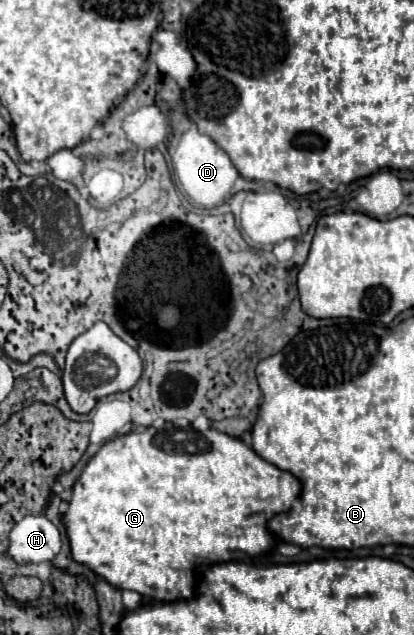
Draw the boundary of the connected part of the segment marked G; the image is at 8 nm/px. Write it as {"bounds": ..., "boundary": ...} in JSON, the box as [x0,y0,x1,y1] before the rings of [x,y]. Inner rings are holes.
{"bounds":[64,423,302,601],"boundary":[[[166,423],[164,427],[148,427],[144,433],[128,433],[122,437],[114,437],[108,443],[102,445],[102,449],[88,461],[84,467],[80,479],[76,481],[72,489],[72,499],[68,503],[68,511],[64,513],[64,525],[66,533],[70,533],[70,547],[72,547],[72,557],[78,563],[88,565],[94,573],[102,575],[108,583],[112,583],[118,589],[130,589],[140,593],[142,597],[150,597],[154,601],[180,601],[190,599],[196,595],[196,569],[202,569],[206,565],[216,565],[216,563],[226,563],[226,561],[242,561],[244,555],[254,557],[258,555],[258,547],[262,553],[268,553],[276,545],[276,535],[268,529],[268,523],[272,521],[274,513],[282,515],[286,513],[302,493],[302,483],[298,477],[294,477],[288,471],[278,469],[276,465],[264,461],[252,447],[244,445],[240,439],[230,437],[226,433],[220,433],[216,429],[206,429],[206,431],[196,431],[192,425],[178,429],[172,423]]]}

